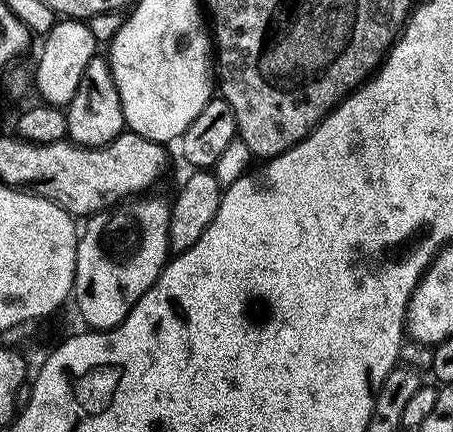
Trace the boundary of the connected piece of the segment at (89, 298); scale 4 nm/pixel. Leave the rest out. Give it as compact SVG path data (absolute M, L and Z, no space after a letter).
M145 194L140 198L127 200L123 204L117 205L115 208L110 208L107 212L99 212L96 216L88 221L89 224L84 225L83 231L80 233L77 242L77 273L75 274L75 282L73 283L72 299L77 300L77 312L81 315L81 320L85 323L84 327L89 330L96 330L99 332L109 332L113 328L126 320L131 314L131 310L141 301L143 294L147 294L147 290L151 290L151 286L155 286L155 282L163 274L166 264L171 259L171 249L169 246L169 227L171 226L171 204L168 199L160 200L157 194Z

